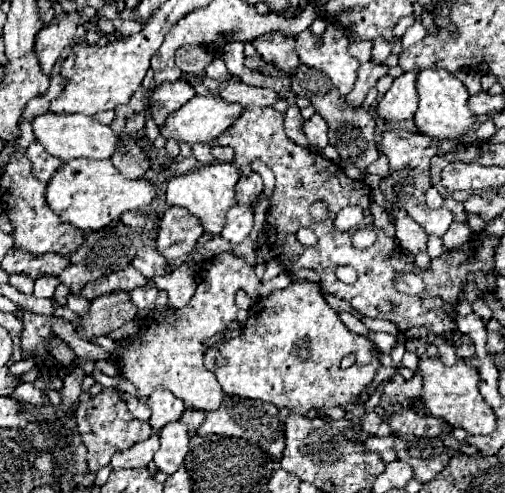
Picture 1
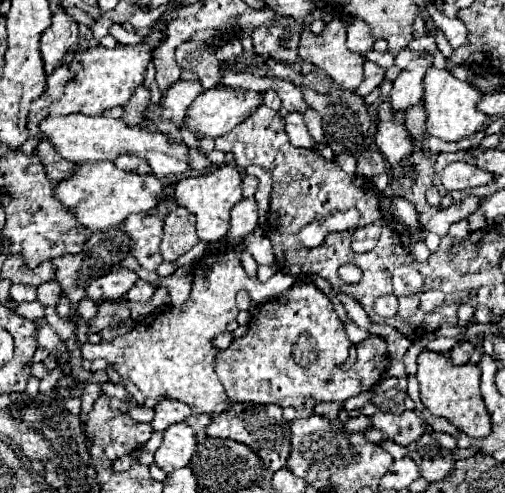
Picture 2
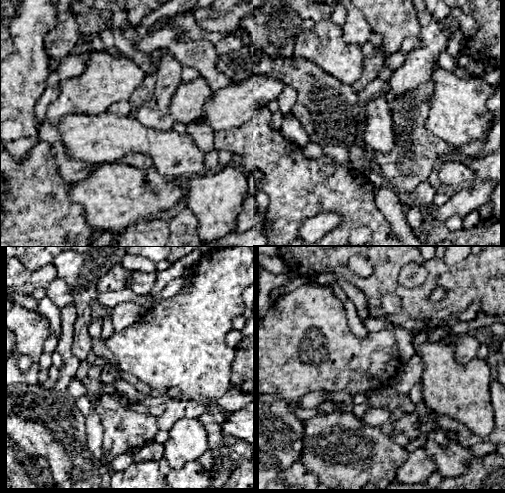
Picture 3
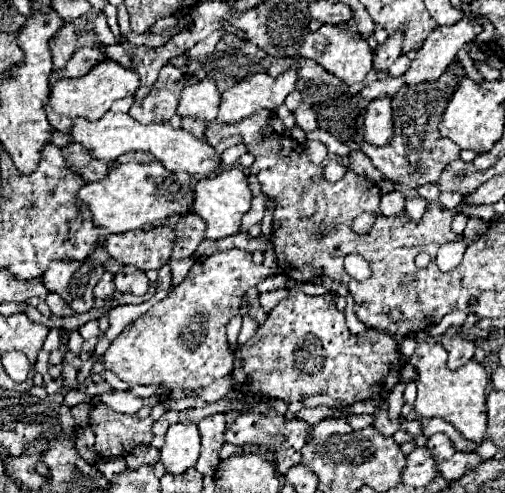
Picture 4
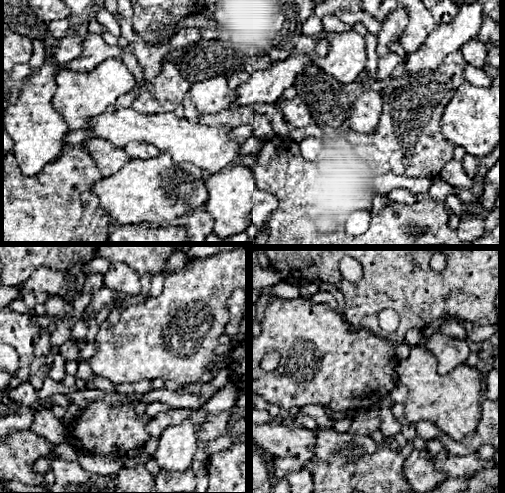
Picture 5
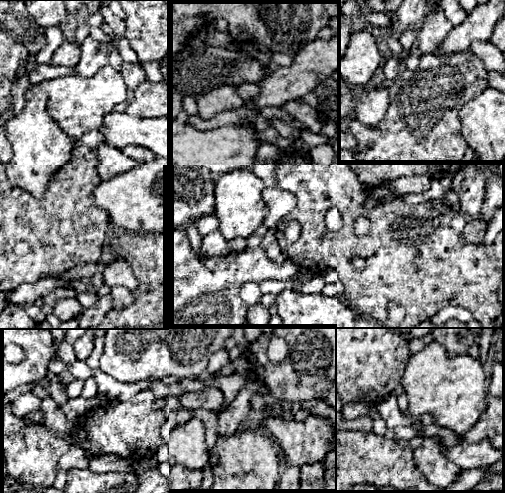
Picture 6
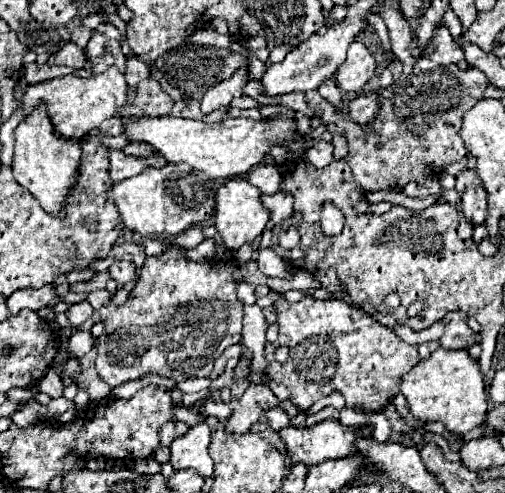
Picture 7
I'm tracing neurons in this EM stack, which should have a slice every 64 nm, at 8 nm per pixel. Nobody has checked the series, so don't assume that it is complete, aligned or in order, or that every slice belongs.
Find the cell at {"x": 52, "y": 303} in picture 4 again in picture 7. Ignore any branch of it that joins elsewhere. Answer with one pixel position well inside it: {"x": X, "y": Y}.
{"x": 78, "y": 313}

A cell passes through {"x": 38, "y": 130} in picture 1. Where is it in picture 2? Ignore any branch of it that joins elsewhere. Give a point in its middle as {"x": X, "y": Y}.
{"x": 77, "y": 138}

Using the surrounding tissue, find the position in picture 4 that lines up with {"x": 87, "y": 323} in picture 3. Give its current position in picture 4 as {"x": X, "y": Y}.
{"x": 81, "y": 328}

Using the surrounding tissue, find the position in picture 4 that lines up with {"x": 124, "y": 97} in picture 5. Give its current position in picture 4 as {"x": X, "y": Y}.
{"x": 120, "y": 103}

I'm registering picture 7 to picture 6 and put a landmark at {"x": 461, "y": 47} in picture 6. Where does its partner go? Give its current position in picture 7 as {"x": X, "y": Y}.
{"x": 457, "y": 52}

